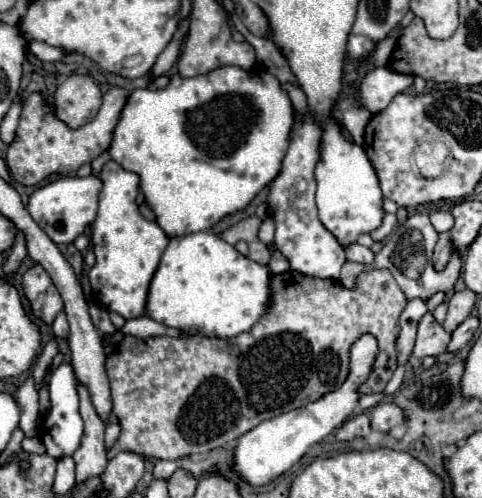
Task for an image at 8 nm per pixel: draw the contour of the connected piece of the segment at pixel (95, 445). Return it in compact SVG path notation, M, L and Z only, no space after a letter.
M77 384L79 400L81 400L81 416L85 422L85 436L81 442L81 448L73 454L73 460L77 464L77 482L83 482L91 476L97 476L103 472L107 464L107 454L103 446L103 432L105 422L95 412L95 406L91 404L91 396L85 384Z

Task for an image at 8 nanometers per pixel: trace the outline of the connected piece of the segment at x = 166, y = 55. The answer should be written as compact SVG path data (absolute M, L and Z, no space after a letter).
M185 20L185 22L179 24L179 30L175 32L171 44L159 54L159 58L157 58L157 62L155 62L153 70L151 70L151 78L159 78L159 76L167 74L173 68L173 64L175 64L175 60L179 56L179 44L181 44L183 36L187 34L187 28L189 28L189 20Z

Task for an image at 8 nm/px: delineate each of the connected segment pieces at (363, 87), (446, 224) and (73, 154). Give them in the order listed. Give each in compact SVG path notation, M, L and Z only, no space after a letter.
M379 66L371 70L359 84L359 98L361 98L361 104L375 114L387 108L387 104L397 94L409 90L411 86L413 86L411 74L399 74L389 68Z
M437 210L437 212L431 212L429 214L431 218L431 224L437 232L447 232L453 228L453 216L449 210Z
M109 88L109 92L103 94L103 104L99 114L85 124L83 128L71 130L67 124L55 118L53 108L43 104L41 94L31 94L23 106L17 136L11 142L7 150L7 168L15 182L23 186L37 186L41 180L45 180L51 174L75 174L81 164L87 164L95 160L103 150L111 146L111 136L115 130L115 124L119 120L119 114L123 110L123 102L127 102L129 92L125 88Z

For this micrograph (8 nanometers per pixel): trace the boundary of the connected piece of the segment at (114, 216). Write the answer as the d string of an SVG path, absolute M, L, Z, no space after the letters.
M109 160L99 172L99 178L103 182L103 188L99 196L99 212L91 234L97 262L87 272L89 284L95 298L105 306L105 310L117 312L125 320L139 318L145 316L149 284L159 266L161 254L169 244L169 238L159 228L159 224L153 224L139 214L135 204L135 196L139 194L137 174L127 172L115 160Z

